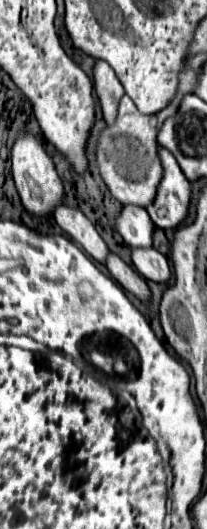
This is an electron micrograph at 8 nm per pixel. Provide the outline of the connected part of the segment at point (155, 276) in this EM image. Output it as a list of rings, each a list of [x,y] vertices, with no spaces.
[[[132,248],[132,264],[136,272],[152,282],[166,282],[170,278],[170,266],[166,256],[154,248]]]

